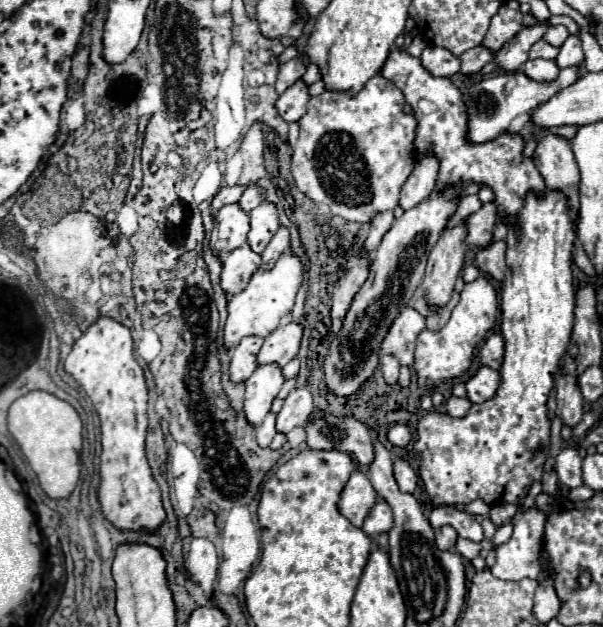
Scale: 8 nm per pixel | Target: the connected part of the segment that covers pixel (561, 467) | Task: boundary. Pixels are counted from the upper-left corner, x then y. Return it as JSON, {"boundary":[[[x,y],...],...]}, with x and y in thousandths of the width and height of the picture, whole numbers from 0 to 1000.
{"boundary":[[[942,713],[929,719],[922,729],[922,754],[929,770],[945,780],[965,774],[965,729],[959,726],[959,716]]]}

